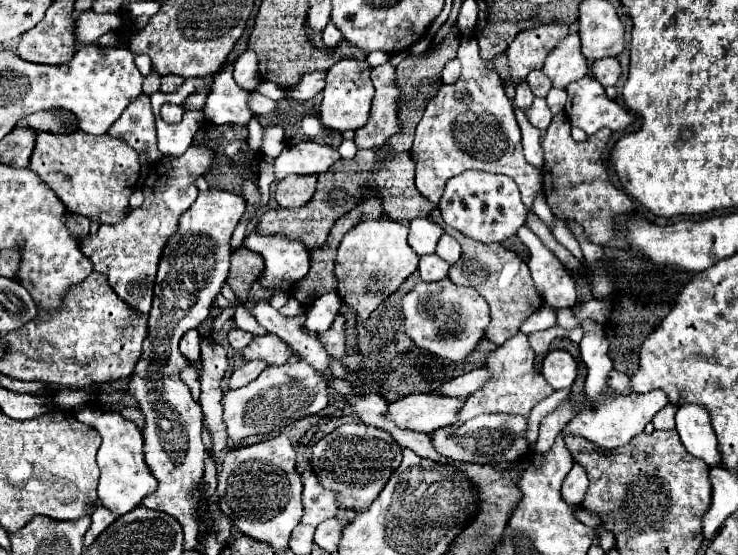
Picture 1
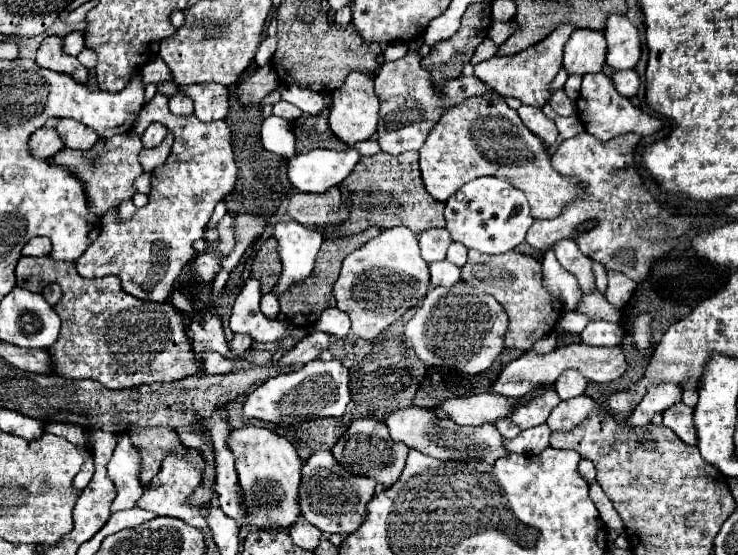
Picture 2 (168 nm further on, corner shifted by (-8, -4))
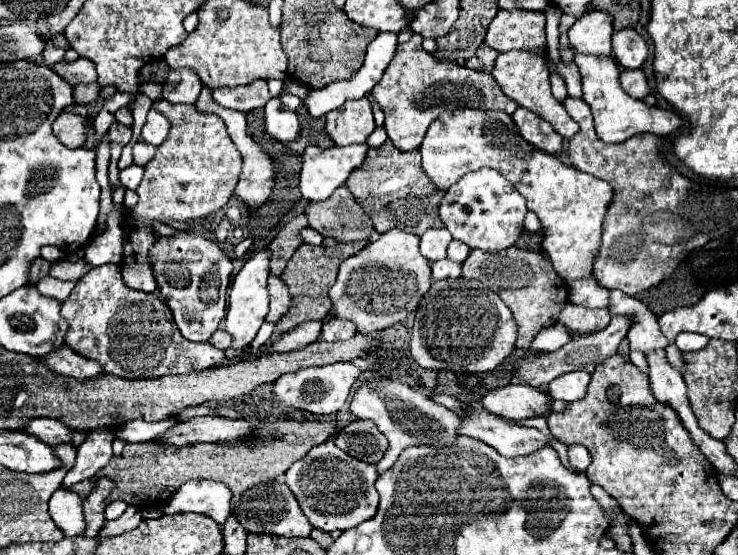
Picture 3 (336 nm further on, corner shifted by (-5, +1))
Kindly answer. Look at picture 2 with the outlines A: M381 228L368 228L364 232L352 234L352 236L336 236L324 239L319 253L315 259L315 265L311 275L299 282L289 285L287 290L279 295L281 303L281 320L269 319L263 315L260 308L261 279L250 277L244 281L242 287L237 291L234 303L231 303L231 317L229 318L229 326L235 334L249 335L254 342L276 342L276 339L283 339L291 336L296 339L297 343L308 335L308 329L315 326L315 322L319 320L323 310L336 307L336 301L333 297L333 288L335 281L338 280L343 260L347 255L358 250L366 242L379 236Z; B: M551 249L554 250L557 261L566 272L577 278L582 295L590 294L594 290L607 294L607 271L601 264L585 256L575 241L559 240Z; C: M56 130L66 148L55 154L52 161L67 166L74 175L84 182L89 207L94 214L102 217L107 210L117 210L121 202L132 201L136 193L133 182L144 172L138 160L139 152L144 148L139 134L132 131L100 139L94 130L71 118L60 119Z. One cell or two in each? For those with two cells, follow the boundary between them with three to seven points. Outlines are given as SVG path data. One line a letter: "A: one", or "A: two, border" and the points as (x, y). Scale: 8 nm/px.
A: two, border (281, 317), (283, 316), (291, 324), (299, 328), (307, 329)
B: two, border (592, 261), (591, 267), (597, 289)
C: two, border (100, 139), (88, 149), (81, 150), (66, 147)

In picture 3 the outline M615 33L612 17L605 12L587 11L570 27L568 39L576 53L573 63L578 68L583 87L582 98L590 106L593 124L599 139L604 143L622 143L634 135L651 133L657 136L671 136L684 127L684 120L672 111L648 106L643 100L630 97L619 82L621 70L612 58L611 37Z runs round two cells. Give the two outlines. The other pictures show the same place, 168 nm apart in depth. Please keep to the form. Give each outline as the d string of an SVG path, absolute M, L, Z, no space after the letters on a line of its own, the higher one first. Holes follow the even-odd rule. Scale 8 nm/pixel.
M597 10L578 17L567 32L571 49L576 54L596 56L611 56L614 33L612 17Z
M578 53L573 60L581 76L583 87L581 99L590 106L595 131L604 143L622 143L642 133L672 137L676 130L684 127L684 120L680 115L660 107L649 107L643 100L635 99L625 93L619 82L621 70L612 56Z

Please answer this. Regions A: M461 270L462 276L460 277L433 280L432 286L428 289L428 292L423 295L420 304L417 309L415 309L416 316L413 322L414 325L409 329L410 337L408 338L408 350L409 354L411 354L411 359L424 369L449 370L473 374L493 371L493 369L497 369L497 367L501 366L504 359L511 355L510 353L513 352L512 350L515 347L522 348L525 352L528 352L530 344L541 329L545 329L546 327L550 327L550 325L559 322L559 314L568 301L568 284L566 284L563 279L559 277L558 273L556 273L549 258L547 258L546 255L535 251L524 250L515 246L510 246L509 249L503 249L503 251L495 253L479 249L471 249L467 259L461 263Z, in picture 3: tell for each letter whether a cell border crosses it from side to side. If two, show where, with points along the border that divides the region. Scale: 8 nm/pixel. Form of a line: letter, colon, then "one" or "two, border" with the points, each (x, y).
A: two, border (462, 276), (479, 280), (489, 287), (508, 307), (516, 325), (515, 346)

